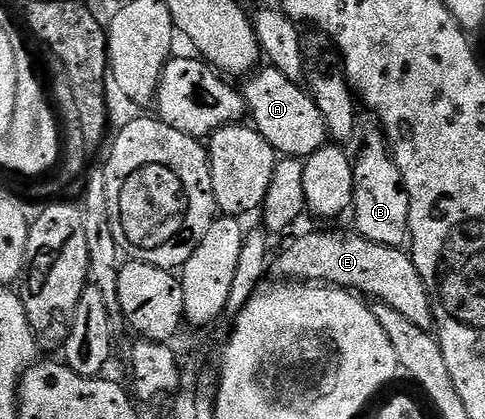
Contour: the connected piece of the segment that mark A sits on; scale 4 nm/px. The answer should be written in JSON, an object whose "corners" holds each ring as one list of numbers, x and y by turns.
{"corners":[[265,65,254,70,244,83,243,96,248,118,274,151,282,156,304,161,326,145,327,132,323,117,315,105,312,94,308,90,305,92,300,87,300,82,283,77,283,73]]}

